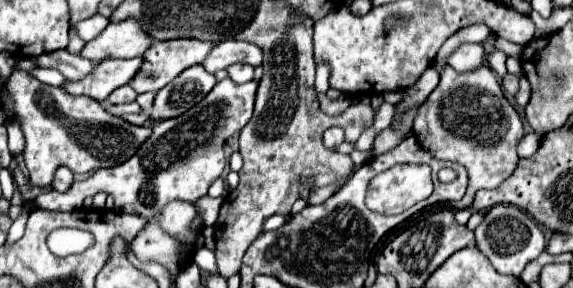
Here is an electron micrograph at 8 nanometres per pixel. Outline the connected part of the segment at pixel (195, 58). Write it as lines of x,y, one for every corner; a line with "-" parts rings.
191,38
155,42
143,54
143,66
129,86
139,94
157,92
185,68
201,64
213,46
213,42
199,42

